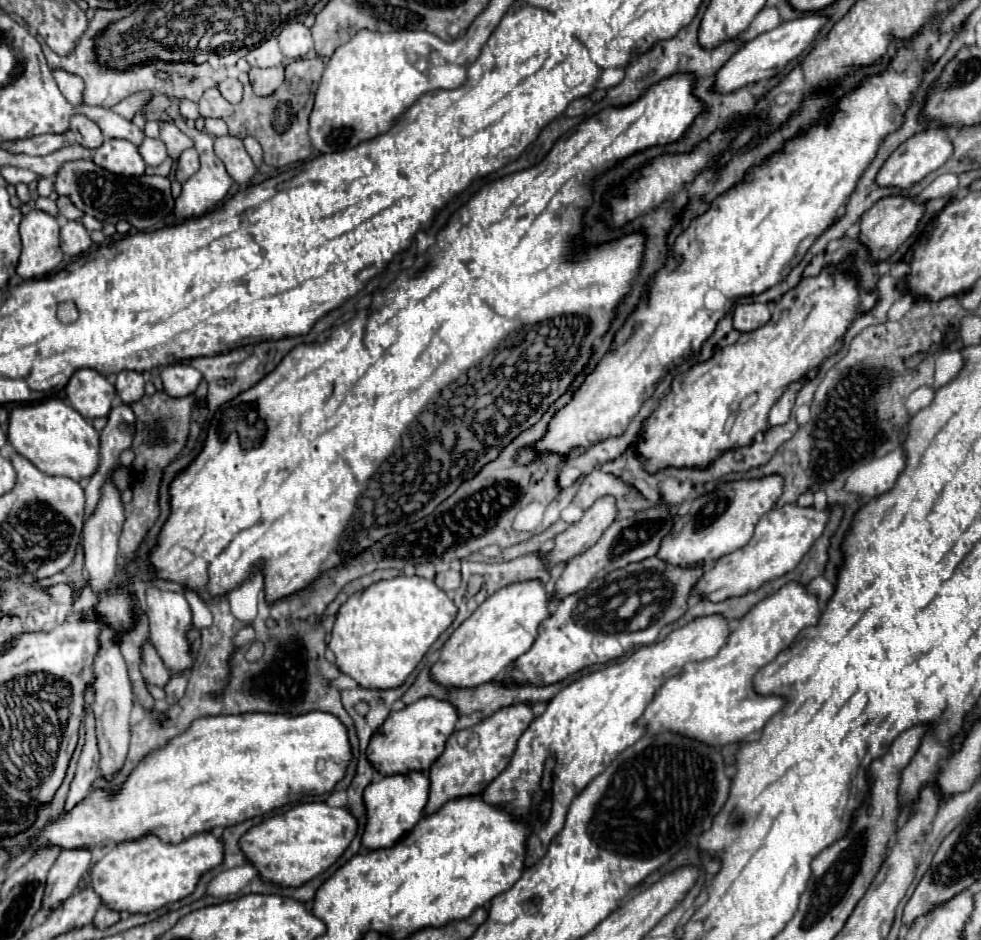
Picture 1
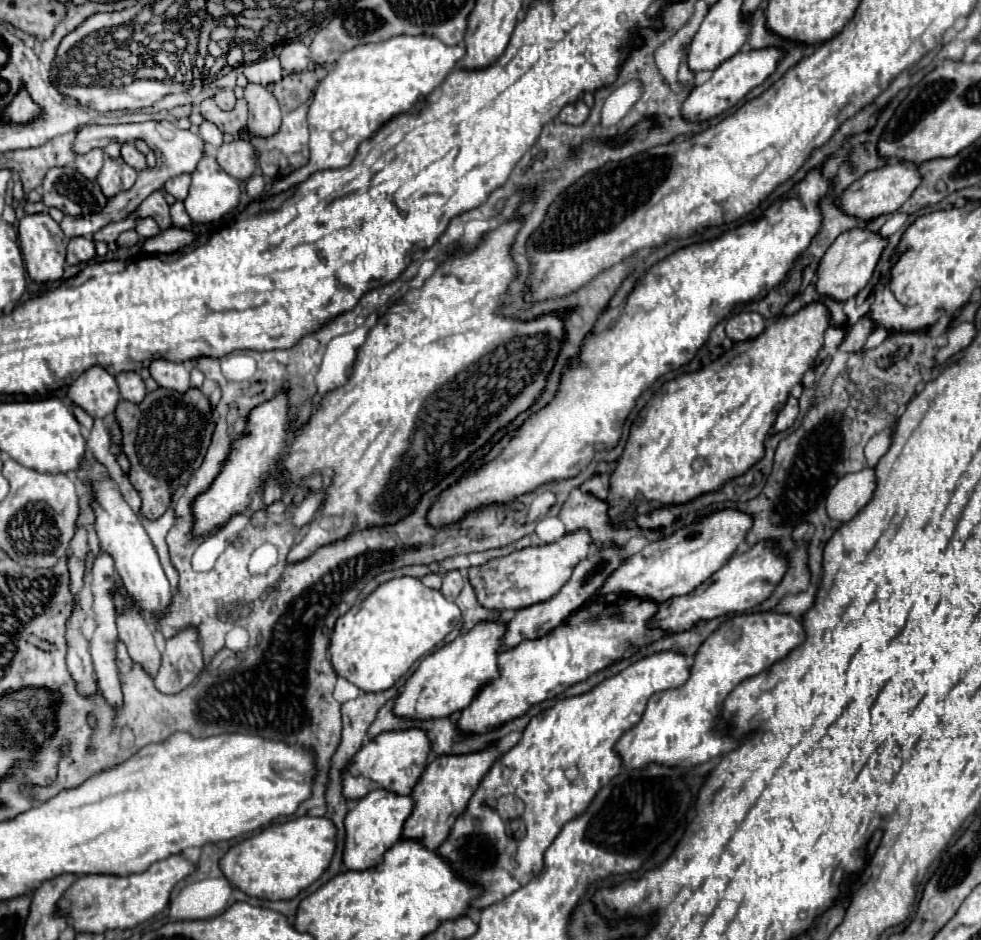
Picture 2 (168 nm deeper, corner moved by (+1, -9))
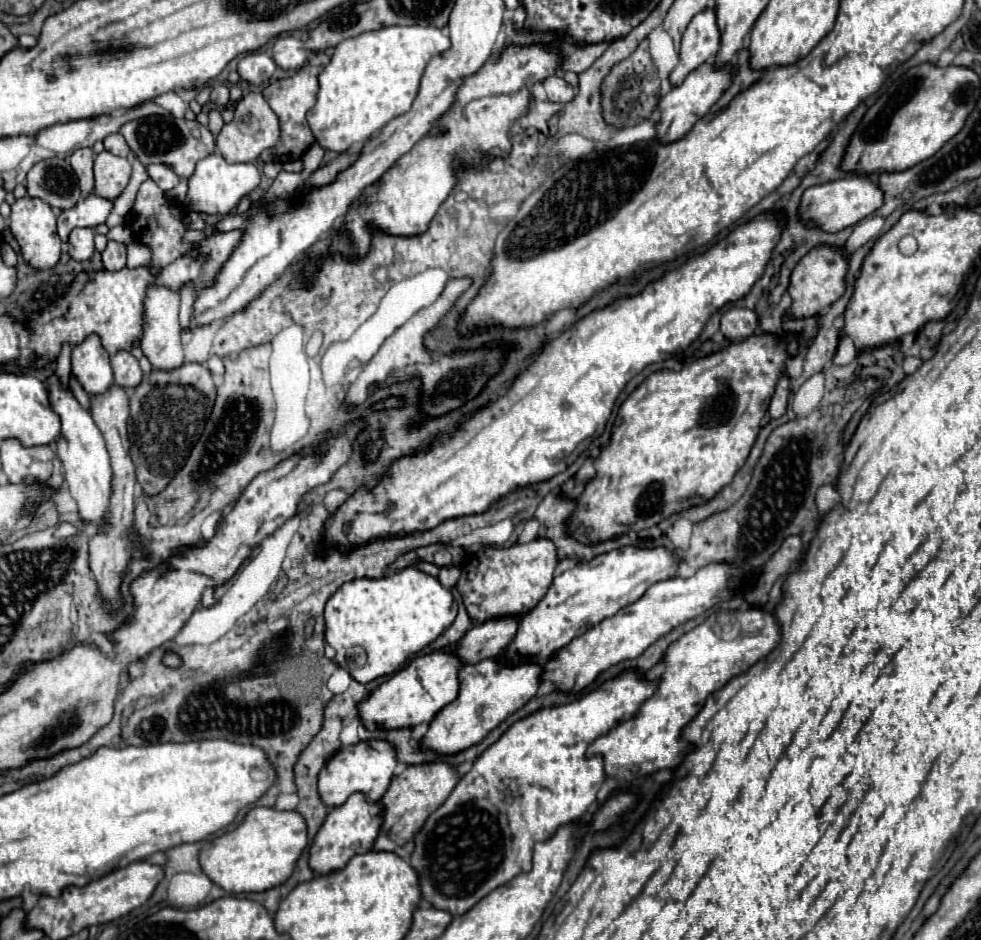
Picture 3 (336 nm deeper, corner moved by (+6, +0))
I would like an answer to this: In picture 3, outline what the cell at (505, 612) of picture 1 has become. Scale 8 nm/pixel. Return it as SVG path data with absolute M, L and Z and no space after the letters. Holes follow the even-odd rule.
M437 649L429 655L415 657L399 673L383 681L369 697L361 703L361 721L367 729L397 729L397 727L415 727L419 723L431 721L445 705L457 699L459 695L459 671L465 667L461 657L451 649Z

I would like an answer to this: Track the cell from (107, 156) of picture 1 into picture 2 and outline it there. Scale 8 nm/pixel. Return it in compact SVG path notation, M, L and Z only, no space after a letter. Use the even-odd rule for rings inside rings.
M106 158L104 168L100 170L96 181L106 194L106 198L112 198L118 192L130 190L136 182L136 176L136 170L128 166L122 158Z

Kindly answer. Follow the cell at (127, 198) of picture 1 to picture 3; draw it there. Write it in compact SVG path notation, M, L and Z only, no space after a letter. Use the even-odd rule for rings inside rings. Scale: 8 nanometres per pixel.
M53 157L39 161L27 173L29 197L39 197L51 207L69 209L81 199L81 189L75 173L65 159Z

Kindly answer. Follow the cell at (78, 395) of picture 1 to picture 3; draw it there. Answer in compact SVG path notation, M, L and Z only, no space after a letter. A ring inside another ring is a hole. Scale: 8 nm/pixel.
M87 337L81 345L73 347L71 373L79 379L89 395L101 395L113 385L113 371L109 365L109 355L99 343L99 337Z

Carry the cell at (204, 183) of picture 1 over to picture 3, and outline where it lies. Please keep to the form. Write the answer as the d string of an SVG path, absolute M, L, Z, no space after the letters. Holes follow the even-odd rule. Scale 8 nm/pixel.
M211 153L201 159L195 167L195 173L189 177L189 191L185 197L185 209L209 215L227 215L231 213L241 197L249 195L259 185L259 171L253 163L227 163L219 153Z

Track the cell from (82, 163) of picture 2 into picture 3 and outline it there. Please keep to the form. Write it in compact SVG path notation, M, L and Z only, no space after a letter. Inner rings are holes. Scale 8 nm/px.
M91 147L75 149L71 155L71 167L79 179L83 195L93 191L93 181L95 181L93 179L93 159L95 159L95 153Z

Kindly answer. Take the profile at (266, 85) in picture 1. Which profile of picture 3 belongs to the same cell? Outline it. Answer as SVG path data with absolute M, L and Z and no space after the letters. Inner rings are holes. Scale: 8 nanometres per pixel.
M251 91L237 103L235 119L229 125L223 125L221 133L217 135L217 151L229 163L251 163L261 155L261 151L273 147L277 143L277 137L279 137L277 115L273 113L273 109L259 91Z

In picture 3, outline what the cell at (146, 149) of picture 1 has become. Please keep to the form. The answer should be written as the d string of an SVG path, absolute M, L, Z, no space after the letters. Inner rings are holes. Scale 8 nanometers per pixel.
M115 133L115 135L105 137L103 143L105 143L105 149L107 149L107 151L111 151L111 153L115 153L115 155L119 155L119 157L127 157L127 155L131 153L131 149L129 149L127 141L121 137L121 133Z

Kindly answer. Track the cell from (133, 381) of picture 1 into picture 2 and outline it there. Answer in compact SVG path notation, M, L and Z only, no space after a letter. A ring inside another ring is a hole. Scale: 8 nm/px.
M122 372L116 376L120 394L124 400L130 402L142 402L142 398L146 396L146 388L144 388L144 380L140 378L138 372Z

